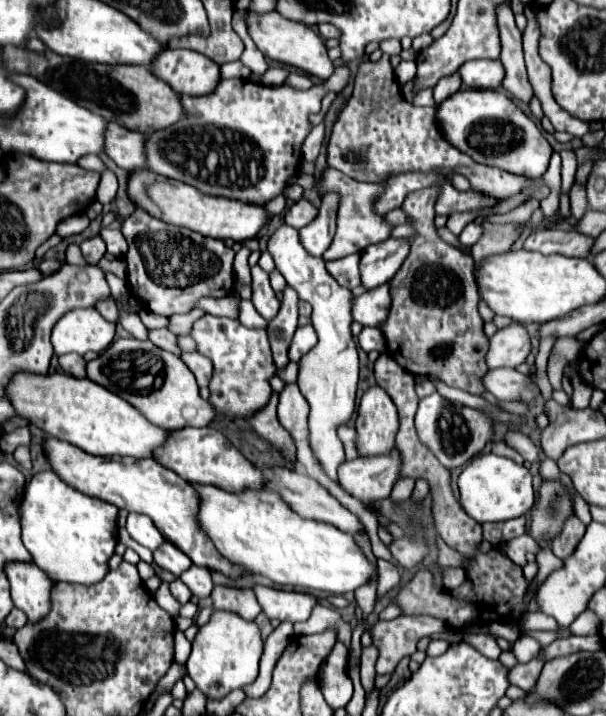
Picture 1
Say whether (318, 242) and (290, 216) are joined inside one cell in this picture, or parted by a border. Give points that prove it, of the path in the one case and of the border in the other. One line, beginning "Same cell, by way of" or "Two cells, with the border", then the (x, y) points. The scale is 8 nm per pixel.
Two cells, with the border (299, 230), (316, 217), (318, 214), (317, 207)

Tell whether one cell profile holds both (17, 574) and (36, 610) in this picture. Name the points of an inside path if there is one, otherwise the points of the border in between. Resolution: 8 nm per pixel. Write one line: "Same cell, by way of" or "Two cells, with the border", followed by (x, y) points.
Same cell, by way of (26, 590)

